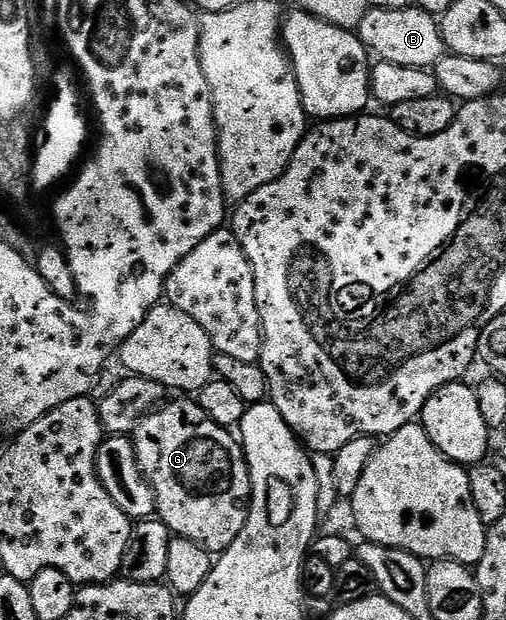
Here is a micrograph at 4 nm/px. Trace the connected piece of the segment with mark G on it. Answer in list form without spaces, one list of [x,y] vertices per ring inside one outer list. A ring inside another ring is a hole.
[[[178,399],[182,400],[174,400],[171,404],[169,402],[163,403],[157,410],[146,413],[141,422],[138,423],[137,428],[132,433],[136,458],[138,465],[142,468],[142,475],[146,477],[150,489],[154,491],[154,507],[157,519],[170,527],[170,531],[175,537],[190,539],[192,543],[198,544],[210,554],[221,554],[226,551],[228,546],[232,546],[232,542],[236,542],[240,530],[244,530],[244,522],[250,516],[250,471],[246,465],[246,456],[242,452],[239,437],[231,429],[222,428],[216,422],[212,422],[212,418],[208,418],[208,414],[199,406],[197,399]]]

